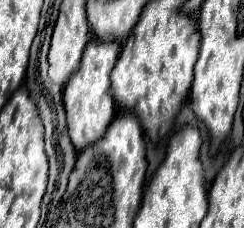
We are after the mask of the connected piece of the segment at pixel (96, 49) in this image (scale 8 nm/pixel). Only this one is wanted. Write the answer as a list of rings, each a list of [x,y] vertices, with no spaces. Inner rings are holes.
[[[93,39],[87,43],[81,65],[79,69],[71,75],[71,79],[65,85],[63,91],[63,103],[67,111],[67,127],[69,127],[69,137],[75,149],[85,149],[91,145],[91,141],[97,141],[103,137],[103,129],[111,123],[111,117],[115,117],[115,101],[109,93],[109,73],[115,67],[115,61],[119,57],[121,43],[119,41],[99,41]]]

